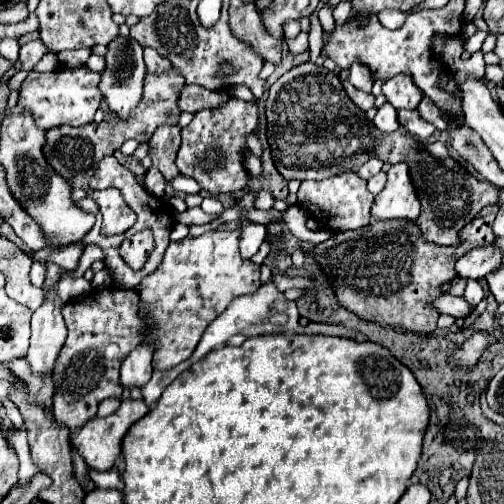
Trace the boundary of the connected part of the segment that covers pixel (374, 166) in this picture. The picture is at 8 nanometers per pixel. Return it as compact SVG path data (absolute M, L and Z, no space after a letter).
M370 158L370 160L358 170L358 174L360 174L360 178L368 180L368 178L372 178L374 174L378 174L378 172L382 170L382 166L384 166L384 162L382 162L380 158Z

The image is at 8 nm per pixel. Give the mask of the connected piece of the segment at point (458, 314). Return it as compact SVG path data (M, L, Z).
M444 294L440 300L436 300L436 310L440 314L450 314L454 318L466 318L474 314L474 308L466 302L464 296L452 296L452 294Z

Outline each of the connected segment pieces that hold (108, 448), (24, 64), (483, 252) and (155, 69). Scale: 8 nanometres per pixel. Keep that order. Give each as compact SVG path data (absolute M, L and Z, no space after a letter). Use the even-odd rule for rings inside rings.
M126 398L126 400L122 400L120 408L114 414L110 414L106 418L88 420L88 424L84 424L78 432L72 434L72 444L78 448L78 452L84 456L84 460L88 462L90 468L110 470L116 464L118 456L122 454L122 440L124 440L126 432L132 428L132 424L136 424L146 414L148 414L148 406L144 404L144 400Z
M34 40L34 42L20 46L20 60L18 60L20 70L32 70L40 62L44 52L48 52L48 48L44 46L42 40Z
M490 242L480 248L472 248L456 262L456 272L462 278L484 278L488 272L502 264L502 250Z
M144 48L144 62L146 62L146 68L148 68L148 74L162 74L166 72L172 64L168 58L160 56L156 50L152 48Z

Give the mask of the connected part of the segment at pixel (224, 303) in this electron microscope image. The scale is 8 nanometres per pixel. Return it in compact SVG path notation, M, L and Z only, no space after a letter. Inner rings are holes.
M242 228L232 230L232 232L212 230L212 232L206 232L196 238L186 236L180 242L170 242L158 268L140 282L140 292L138 292L140 294L140 312L138 314L140 314L142 322L146 324L142 342L152 344L152 348L154 348L154 356L152 356L154 370L170 370L170 368L178 366L180 362L184 362L186 358L190 358L190 354L198 346L206 326L216 316L220 316L234 298L252 294L262 286L260 266L254 264L252 260L246 260L240 256L240 232L242 232Z

